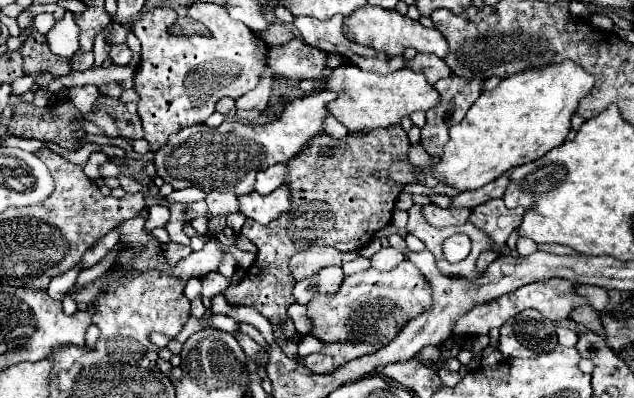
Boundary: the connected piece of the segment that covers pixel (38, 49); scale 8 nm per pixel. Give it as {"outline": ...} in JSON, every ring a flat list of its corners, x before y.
{"outline":[[33,32,31,38,23,42,21,54,23,54,23,68,27,76,35,76,39,72,51,72,53,76,63,76,71,72,69,60,55,56,45,44,45,38,39,36,37,32]]}

